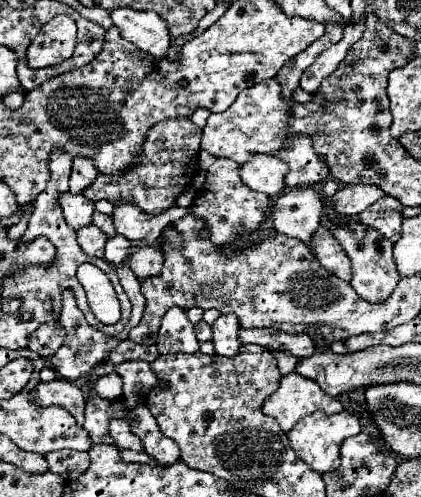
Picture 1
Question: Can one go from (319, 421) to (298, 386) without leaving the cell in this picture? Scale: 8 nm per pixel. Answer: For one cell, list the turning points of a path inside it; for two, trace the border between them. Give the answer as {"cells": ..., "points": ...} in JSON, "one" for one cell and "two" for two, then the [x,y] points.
{"cells":"two","points":[[287,433],[293,429],[293,426],[297,425],[297,422],[303,416],[311,415],[316,411],[323,411],[325,414],[331,415],[344,409]]}

